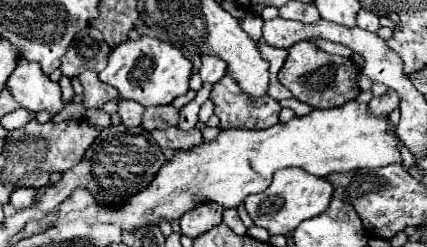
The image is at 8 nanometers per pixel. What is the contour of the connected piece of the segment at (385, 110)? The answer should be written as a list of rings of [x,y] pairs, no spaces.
[[[385,93],[383,97],[375,97],[369,101],[369,113],[375,117],[389,117],[399,105],[399,95],[393,93]]]

